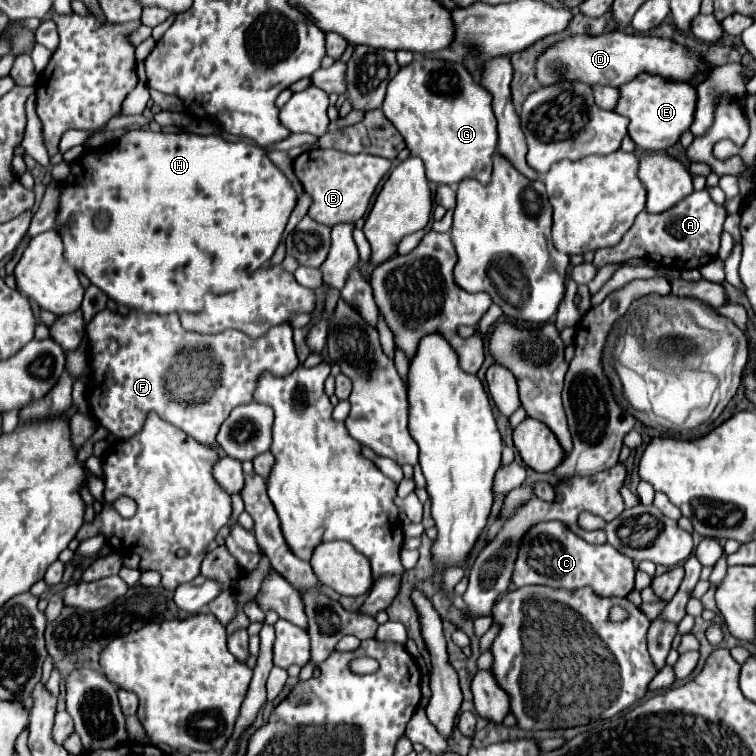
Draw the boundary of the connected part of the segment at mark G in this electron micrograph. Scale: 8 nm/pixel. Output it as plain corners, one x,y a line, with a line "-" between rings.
415,56
415,60
409,66
403,66
389,82
383,112
395,124
395,128
399,128
411,156
419,156
423,160
429,182
451,186
465,178
475,178
481,184
489,184
491,158
497,148
497,120
491,106
491,94
481,88
481,84
463,64

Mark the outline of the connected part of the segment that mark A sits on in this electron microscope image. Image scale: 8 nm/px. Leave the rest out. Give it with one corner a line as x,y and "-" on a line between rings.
707,190
693,192
685,200
681,200
677,206
663,214
651,214
641,212
627,232
623,240
611,248
599,248
595,250
593,264
597,268
605,266
607,262
623,262
631,258
643,258
643,260
655,260
657,264
671,266
675,270
691,270
701,268
717,258
719,252
719,240
723,232
725,222
725,208
717,206

